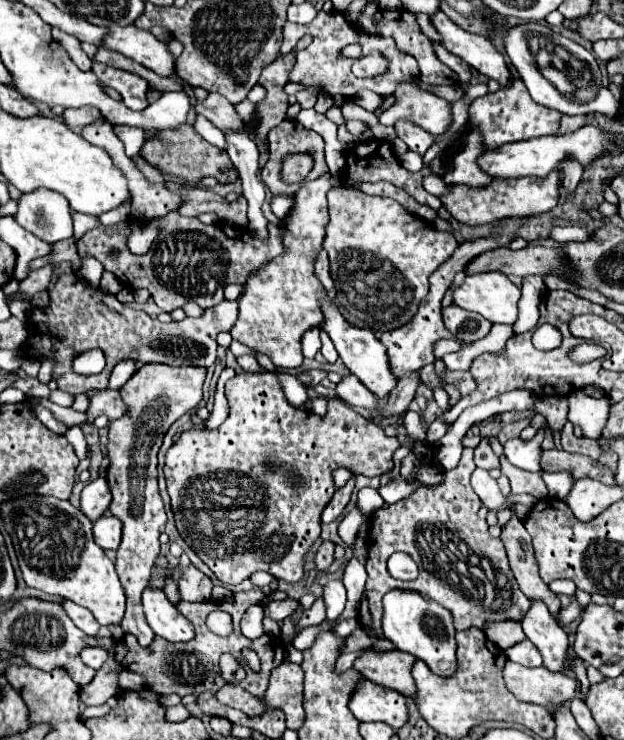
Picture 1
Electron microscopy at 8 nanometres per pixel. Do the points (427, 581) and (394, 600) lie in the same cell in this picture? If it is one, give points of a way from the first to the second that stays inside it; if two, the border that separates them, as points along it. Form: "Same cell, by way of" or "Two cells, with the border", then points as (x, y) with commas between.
Two cells, with the border (382, 634), (382, 600), (389, 591), (395, 589), (416, 591), (429, 599), (439, 602), (452, 613), (456, 632)

